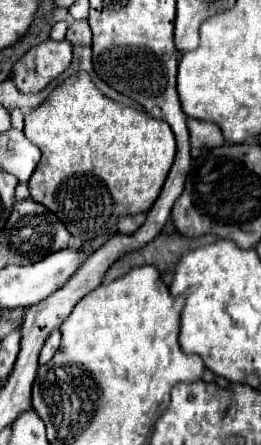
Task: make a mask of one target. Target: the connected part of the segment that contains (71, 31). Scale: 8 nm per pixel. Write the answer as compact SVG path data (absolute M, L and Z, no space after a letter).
M70 21L66 39L72 45L90 45L92 43L92 31L90 31L88 21Z

